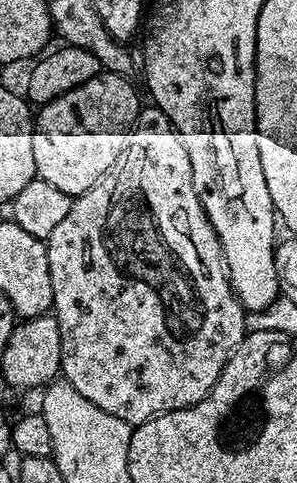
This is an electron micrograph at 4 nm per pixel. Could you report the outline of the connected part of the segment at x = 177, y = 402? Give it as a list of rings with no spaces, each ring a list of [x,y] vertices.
[[[155,105],[142,110],[138,114],[136,129],[129,132],[129,143],[123,149],[119,161],[111,165],[111,169],[91,189],[74,198],[71,210],[62,223],[51,232],[47,241],[47,261],[51,269],[51,289],[53,290],[53,310],[59,333],[61,334],[61,375],[64,382],[71,386],[91,405],[103,409],[103,413],[111,413],[111,417],[119,417],[119,421],[136,425],[146,423],[168,411],[178,411],[184,407],[195,405],[208,397],[216,387],[227,361],[233,351],[245,340],[244,307],[237,299],[233,286],[229,284],[229,273],[225,270],[225,258],[221,252],[221,242],[217,240],[215,229],[195,193],[193,174],[191,173],[191,157],[187,157],[187,149],[181,140],[181,134],[170,129],[171,124],[166,115]]]

